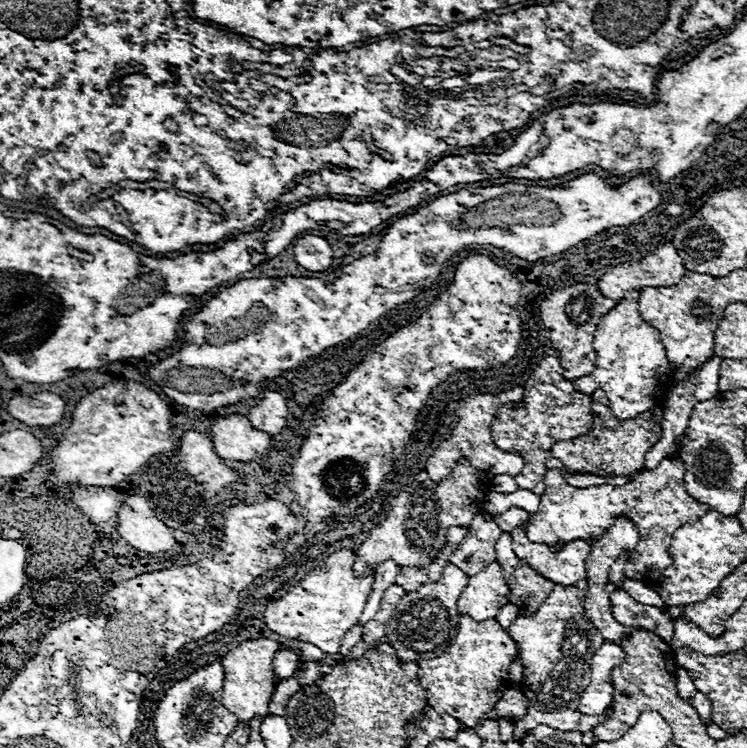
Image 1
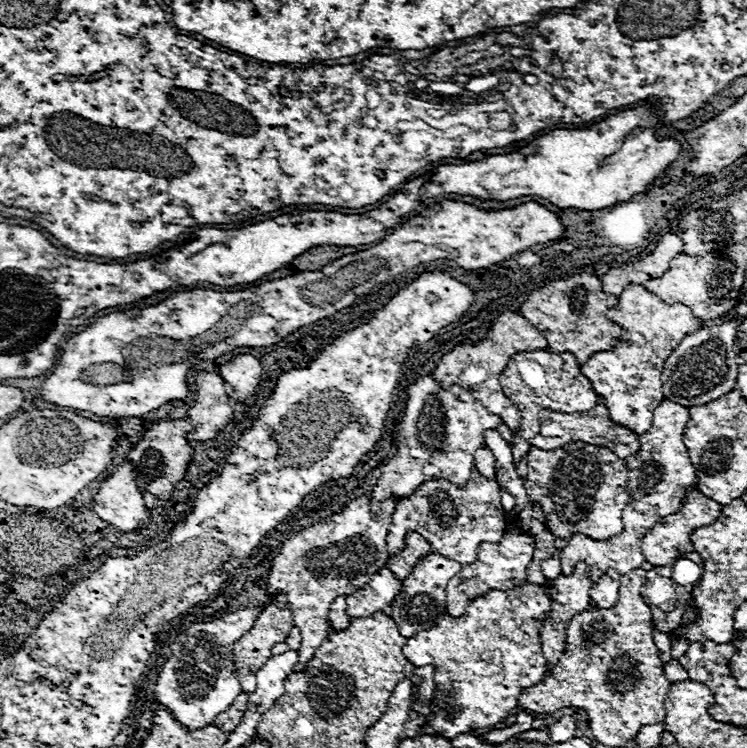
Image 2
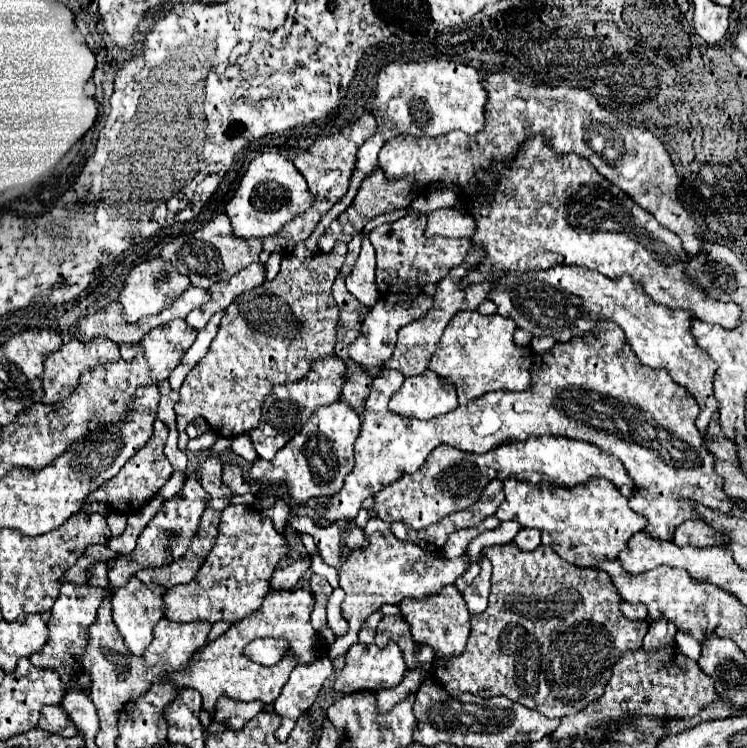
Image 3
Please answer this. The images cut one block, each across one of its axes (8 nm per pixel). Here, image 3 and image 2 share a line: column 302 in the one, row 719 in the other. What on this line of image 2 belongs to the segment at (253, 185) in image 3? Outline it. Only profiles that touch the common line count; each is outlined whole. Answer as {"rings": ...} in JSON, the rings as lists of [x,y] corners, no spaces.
{"rings":[[[244,606],[242,610],[226,614],[214,622],[196,622],[184,634],[176,636],[176,640],[170,644],[170,656],[156,680],[154,694],[158,704],[176,714],[176,720],[180,724],[190,730],[200,730],[212,724],[212,720],[220,712],[228,710],[228,706],[242,692],[236,678],[232,648],[238,638],[242,638],[252,628],[252,622],[258,614],[260,608]]]}

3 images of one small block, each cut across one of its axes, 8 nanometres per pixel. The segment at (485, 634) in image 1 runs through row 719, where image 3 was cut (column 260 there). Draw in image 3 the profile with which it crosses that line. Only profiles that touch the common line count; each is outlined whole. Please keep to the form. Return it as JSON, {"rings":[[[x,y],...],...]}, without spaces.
{"rings":[[[344,402],[318,408],[306,426],[276,454],[274,460],[256,458],[248,470],[250,480],[264,484],[284,484],[296,504],[306,504],[316,496],[334,496],[344,478],[354,468],[354,442],[360,432],[360,416]]]}

